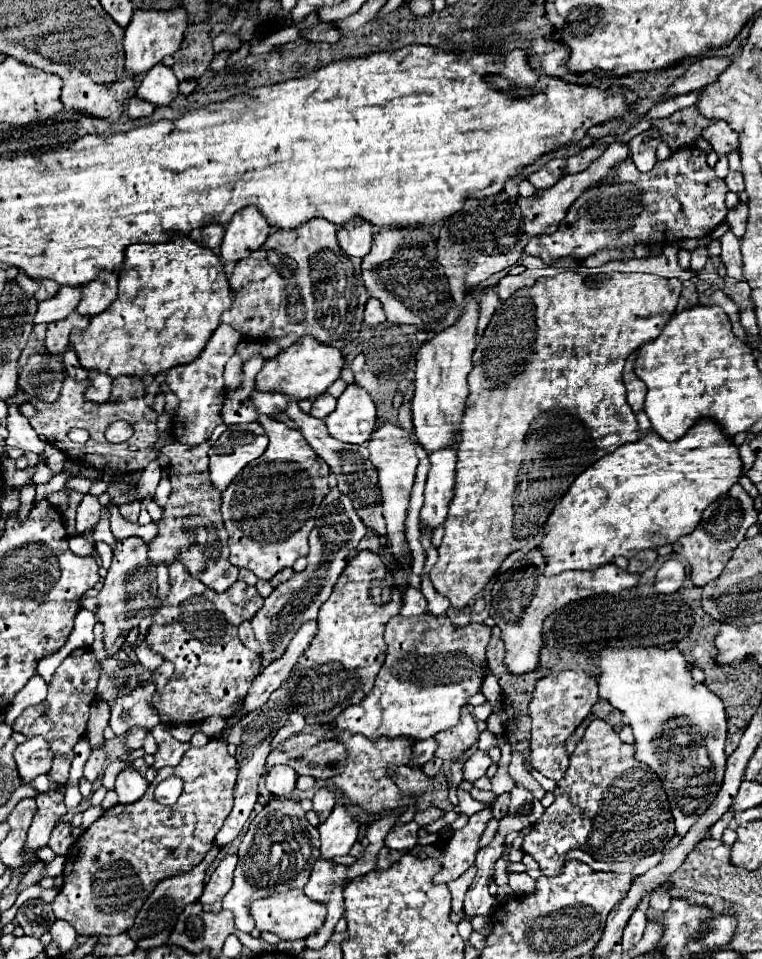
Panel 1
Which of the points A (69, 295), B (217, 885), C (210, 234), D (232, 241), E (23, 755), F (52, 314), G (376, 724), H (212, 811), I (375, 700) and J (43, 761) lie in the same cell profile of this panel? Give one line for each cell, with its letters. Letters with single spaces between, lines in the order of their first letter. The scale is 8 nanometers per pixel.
A F
B
C
D
E J
G I
H

